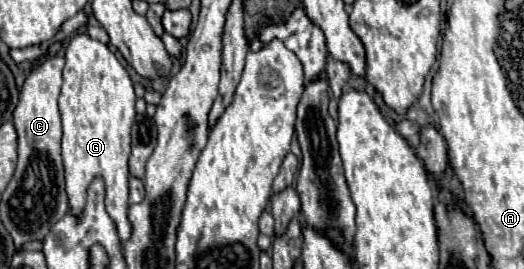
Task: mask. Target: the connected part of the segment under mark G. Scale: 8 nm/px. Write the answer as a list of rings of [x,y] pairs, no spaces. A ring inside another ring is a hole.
[[[74,33],[64,49],[64,85],[60,93],[62,113],[62,159],[66,169],[66,193],[70,211],[80,213],[90,181],[100,175],[106,183],[106,211],[118,227],[122,241],[130,237],[128,223],[128,155],[130,127],[136,117],[136,95],[128,71],[108,49],[88,33]]]

